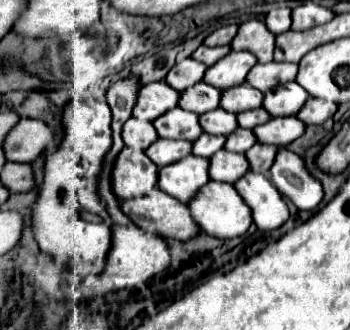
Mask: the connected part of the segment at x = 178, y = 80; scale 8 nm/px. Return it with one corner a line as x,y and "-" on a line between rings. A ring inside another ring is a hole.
186,58
186,60
182,60
182,62
176,62
176,64
168,70
164,82
166,82
168,86
176,88
178,92
182,92
184,88
190,88
190,86
194,86
196,82
200,82
202,76
204,76
204,70
206,70
204,64
200,64
200,62
192,60
192,58

